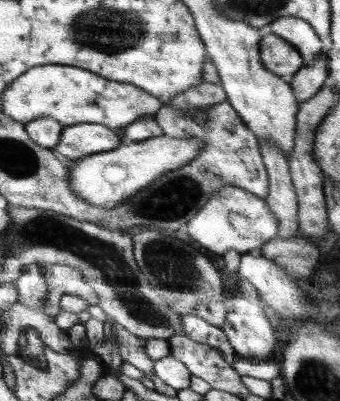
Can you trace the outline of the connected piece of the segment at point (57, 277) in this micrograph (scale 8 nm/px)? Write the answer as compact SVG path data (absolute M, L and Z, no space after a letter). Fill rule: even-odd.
M41 264L44 276L47 280L47 305L44 312L51 319L60 312L60 300L62 295L77 295L85 299L89 304L96 305L97 293L91 289L83 274L74 267L68 265Z

